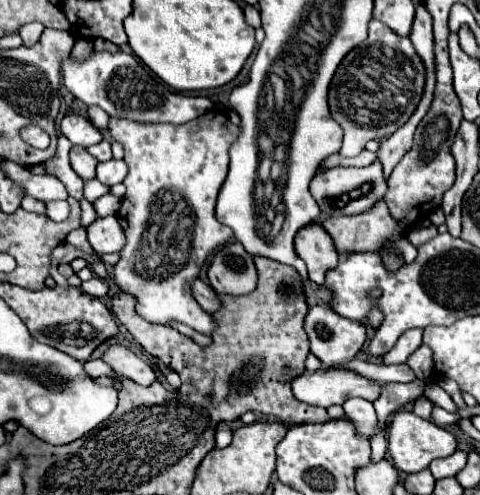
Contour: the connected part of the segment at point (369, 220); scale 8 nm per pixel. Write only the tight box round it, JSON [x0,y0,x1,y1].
[322,200,396,254]

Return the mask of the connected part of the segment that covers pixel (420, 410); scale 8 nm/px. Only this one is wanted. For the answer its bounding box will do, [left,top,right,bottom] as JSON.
[413,396,433,420]

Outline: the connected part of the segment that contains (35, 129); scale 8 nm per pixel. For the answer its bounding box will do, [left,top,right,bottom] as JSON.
[22,126,50,149]

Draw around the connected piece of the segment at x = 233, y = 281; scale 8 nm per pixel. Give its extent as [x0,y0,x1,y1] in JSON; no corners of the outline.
[208,242,258,294]

